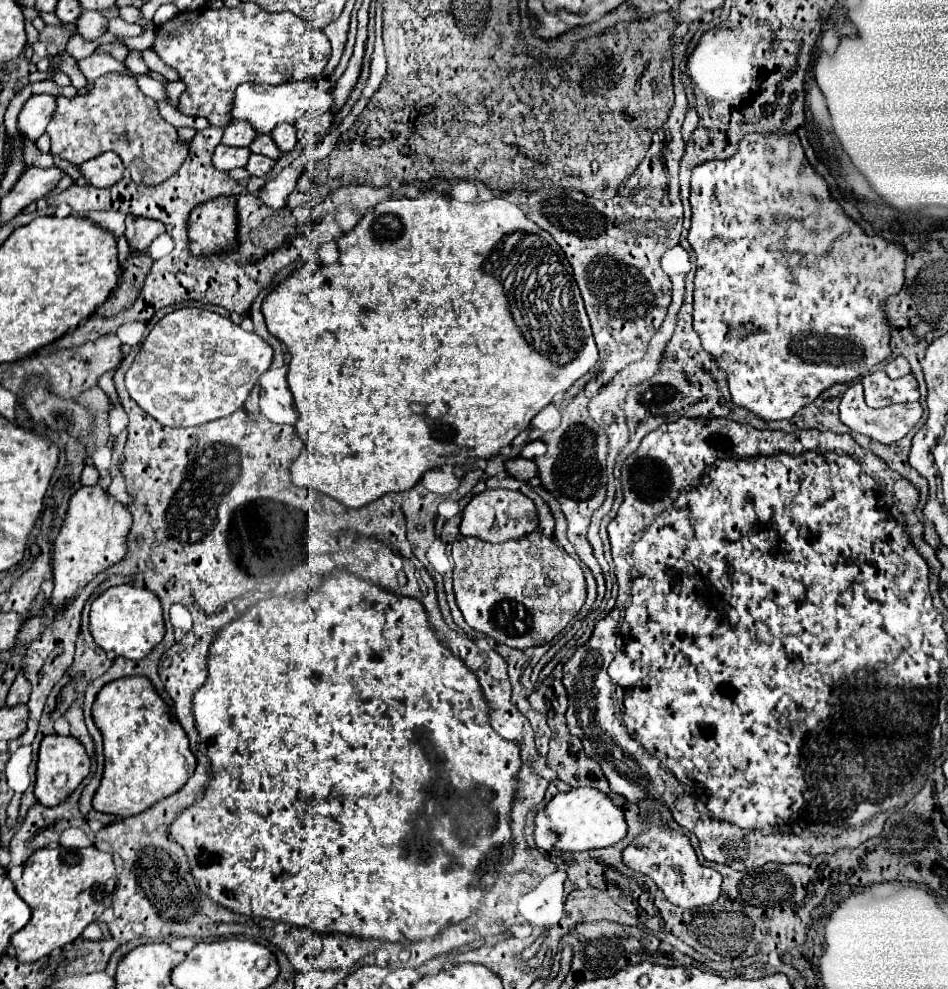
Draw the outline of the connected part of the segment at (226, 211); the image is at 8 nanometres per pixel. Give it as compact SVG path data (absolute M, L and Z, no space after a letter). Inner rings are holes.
M216 198L196 206L188 220L192 254L202 256L236 250L236 224L236 202L232 198Z

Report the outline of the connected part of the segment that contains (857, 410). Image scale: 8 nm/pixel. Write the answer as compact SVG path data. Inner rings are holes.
M860 382L856 384L850 384L848 390L842 394L840 398L840 420L854 432L860 432L864 436L870 436L872 440L878 440L882 444L892 444L892 442L898 442L900 438L904 438L912 428L914 424L920 420L922 416L922 408L920 408L920 402L904 402L904 404L890 404L890 406L884 406L884 408L878 408L878 410L872 410L864 404L863 386Z

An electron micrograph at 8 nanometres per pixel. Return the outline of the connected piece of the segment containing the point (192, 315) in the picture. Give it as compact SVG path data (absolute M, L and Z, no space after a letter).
M178 308L166 314L142 342L132 366L126 372L126 390L132 400L154 420L166 426L198 426L216 418L224 418L242 408L258 378L272 364L272 348L254 332L242 330L230 318L206 308Z

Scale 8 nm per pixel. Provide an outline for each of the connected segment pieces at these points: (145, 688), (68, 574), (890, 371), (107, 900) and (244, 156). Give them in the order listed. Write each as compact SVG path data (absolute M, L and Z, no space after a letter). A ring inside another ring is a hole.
M124 676L108 682L94 700L92 718L102 732L104 756L106 756L104 776L92 802L98 812L116 814L120 818L140 814L148 810L152 804L176 794L186 784L188 776L192 776L196 768L196 758L188 748L188 736L182 730L180 722L176 720L172 708L158 696L156 688L146 676Z
M96 486L78 488L68 506L66 520L54 542L52 570L54 570L54 592L52 604L64 606L76 592L86 586L98 572L120 562L126 556L126 534L132 526L132 514L124 504L112 504L108 492Z
M896 356L890 364L886 364L886 374L892 379L902 378L906 374L910 374L910 364L904 356Z
M40 848L24 864L22 876L14 882L18 896L30 906L30 922L12 936L20 962L36 962L52 950L74 942L82 930L94 922L110 904L116 888L118 870L110 852L88 848Z
M218 144L214 154L212 154L212 164L218 170L234 170L234 168L242 168L248 162L248 148L228 148L224 144Z

